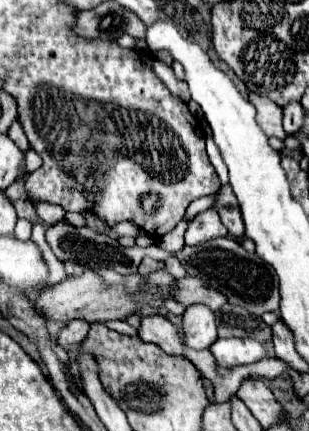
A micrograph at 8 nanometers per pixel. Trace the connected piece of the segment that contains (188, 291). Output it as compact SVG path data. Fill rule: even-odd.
M185 276L185 278L177 280L177 284L179 284L179 290L175 292L175 296L185 306L205 304L211 310L219 310L223 304L227 304L227 300L225 300L225 296L221 292L217 292L209 284L197 282L197 278L193 278L193 276Z

